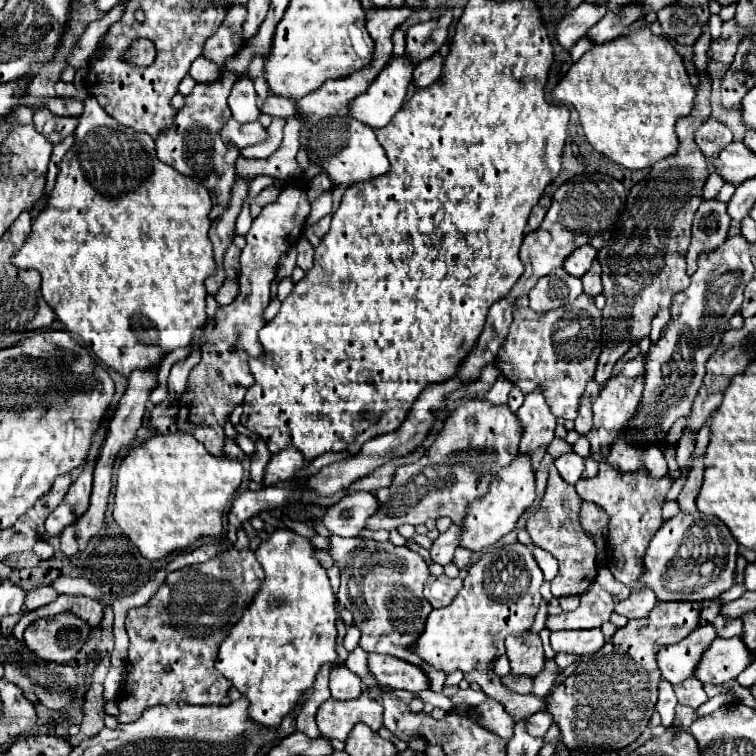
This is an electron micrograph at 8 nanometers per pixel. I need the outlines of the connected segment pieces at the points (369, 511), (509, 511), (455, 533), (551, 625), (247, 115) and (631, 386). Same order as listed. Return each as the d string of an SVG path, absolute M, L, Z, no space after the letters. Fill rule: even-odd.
M350 492L338 504L330 506L322 518L322 524L336 536L358 536L366 518L376 514L380 502L370 492Z
M516 454L510 466L502 468L494 482L490 484L490 490L480 500L474 500L470 506L470 512L466 512L466 520L462 520L462 540L460 546L468 548L472 552L482 552L488 546L494 546L502 536L514 530L516 520L522 516L526 508L532 506L536 498L536 484L534 484L534 472L530 468L530 456Z
M452 524L448 532L440 534L440 536L432 542L432 548L430 548L430 558L432 558L432 562L436 562L436 564L440 564L440 566L446 566L448 562L452 562L454 550L458 548L458 538L460 538L460 526L458 526L458 524Z
M596 582L582 594L580 606L572 612L562 612L558 616L546 618L546 628L550 632L556 630L584 630L584 628L600 628L612 614L614 602L612 596L602 590Z
M240 76L230 92L228 98L232 116L238 122L254 122L260 116L260 110L256 106L256 92L254 92L254 82L248 76Z
M636 356L634 360L626 362L624 364L624 370L610 378L604 386L604 390L600 392L600 396L594 400L592 404L592 412L594 412L594 424L592 424L592 430L588 432L588 442L592 446L592 452L600 452L602 456L606 456L610 452L610 446L616 438L616 432L620 430L620 426L624 422L628 422L636 408L638 408L638 398L642 396L642 388L644 388L644 380L642 380L642 374L644 374L644 356Z

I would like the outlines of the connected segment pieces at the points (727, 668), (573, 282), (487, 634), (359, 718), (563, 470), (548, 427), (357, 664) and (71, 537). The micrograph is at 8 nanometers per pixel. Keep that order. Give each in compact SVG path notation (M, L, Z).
M720 638L706 650L706 656L698 662L694 670L694 678L702 684L722 684L734 680L746 666L750 666L752 654L744 646L744 642L734 638Z
M548 276L538 280L538 284L530 290L530 308L536 312L548 312L574 302L580 292L582 282L578 278L568 276L568 282L564 282L560 276Z
M520 542L488 550L490 552L484 552L480 560L470 566L458 596L446 608L432 610L426 630L412 650L430 666L444 670L446 674L462 670L468 682L480 684L480 688L498 700L506 712L514 716L514 722L518 722L538 710L544 710L544 698L532 694L518 696L516 692L510 692L494 674L494 662L502 654L506 636L524 634L532 626L542 600L538 592L542 584L542 570L538 568L530 546Z
M362 692L360 698L348 702L330 698L316 712L316 724L322 736L328 740L346 740L348 732L358 722L368 724L372 730L378 730L382 726L382 704L370 700L366 692Z
M570 452L560 456L556 462L556 470L560 472L560 476L568 482L568 484L576 484L584 472L584 458L580 458L578 454Z
M534 390L530 396L526 396L516 416L518 416L518 422L522 424L522 440L518 450L532 456L532 468L536 472L542 450L554 438L556 418L552 416L540 390Z
M354 648L354 650L348 654L348 658L346 658L344 664L346 664L348 670L352 670L354 674L358 674L358 676L362 678L364 684L368 684L368 686L376 686L374 680L370 678L370 674L368 674L366 660L368 660L368 654L366 654L362 648Z
M68 526L62 530L62 536L60 536L60 552L64 556L74 556L78 552L78 542L76 542L76 534L74 534L74 526Z

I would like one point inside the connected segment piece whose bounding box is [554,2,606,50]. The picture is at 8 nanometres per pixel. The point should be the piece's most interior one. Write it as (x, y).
(577, 22)

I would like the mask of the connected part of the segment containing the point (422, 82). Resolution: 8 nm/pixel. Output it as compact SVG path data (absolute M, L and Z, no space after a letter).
M434 54L428 60L422 60L420 64L416 64L414 68L414 86L416 88L426 88L430 84L434 84L442 72L442 56Z

